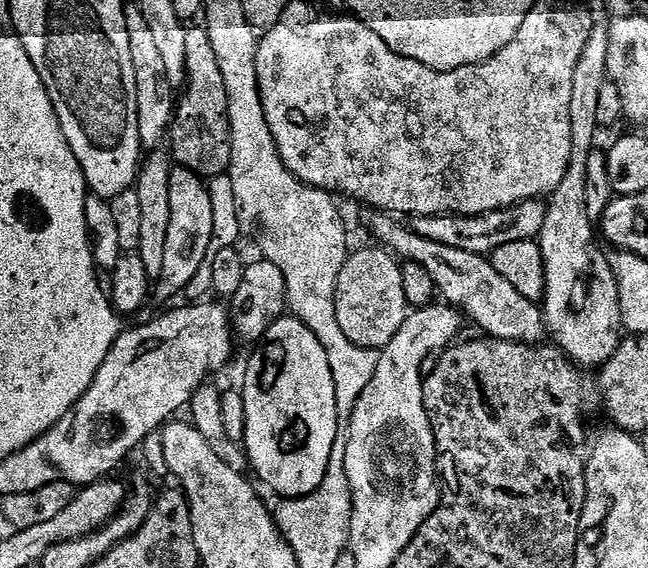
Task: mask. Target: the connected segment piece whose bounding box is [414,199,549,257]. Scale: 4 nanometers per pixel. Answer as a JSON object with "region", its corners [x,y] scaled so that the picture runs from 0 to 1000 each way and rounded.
{"region":[[[838,350],[812,352],[795,366],[776,366],[773,373],[756,373],[752,380],[645,380],[639,405],[664,426],[682,426],[682,433],[701,433],[701,440],[719,440],[719,447],[752,452],[787,426],[827,423],[838,403],[847,361]]]}

